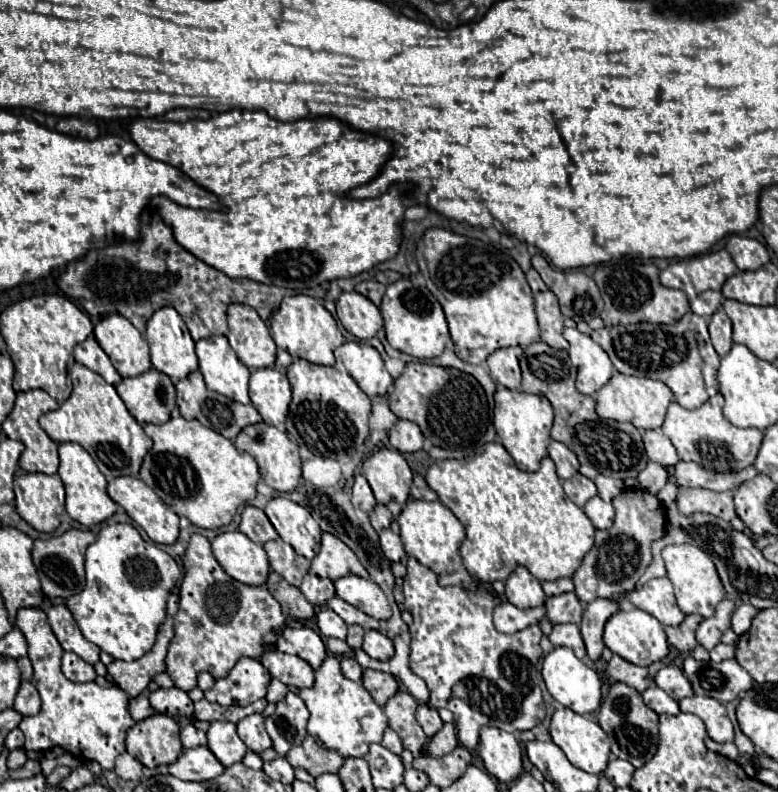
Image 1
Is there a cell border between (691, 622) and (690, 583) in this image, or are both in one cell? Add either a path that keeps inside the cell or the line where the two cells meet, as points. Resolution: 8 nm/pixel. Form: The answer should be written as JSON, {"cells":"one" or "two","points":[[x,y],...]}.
{"cells":"two","points":[[686,615],[700,614],[704,619]]}

